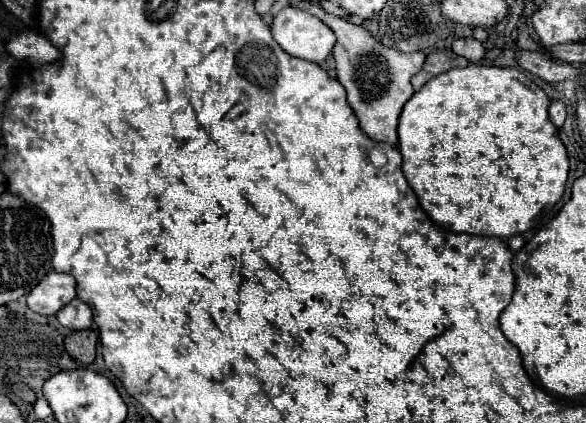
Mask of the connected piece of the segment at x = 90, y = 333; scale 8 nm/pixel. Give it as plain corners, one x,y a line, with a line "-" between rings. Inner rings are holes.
93,328
81,330
81,332
71,332
65,338
65,348
73,358
81,364
91,364
95,358
95,348
97,348
97,332

